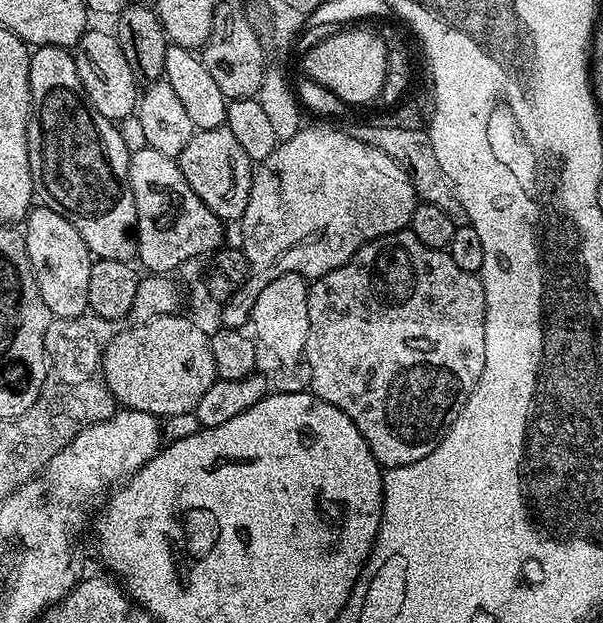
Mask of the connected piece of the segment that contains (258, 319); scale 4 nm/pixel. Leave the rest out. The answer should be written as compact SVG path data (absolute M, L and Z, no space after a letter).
M288 272L273 279L263 288L256 299L250 316L256 341L264 346L287 368L302 361L307 340L308 281L298 272Z

